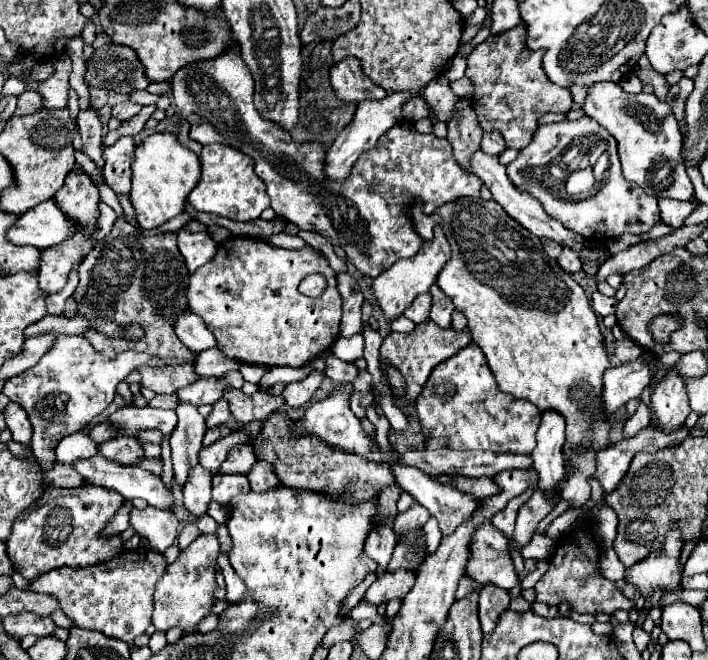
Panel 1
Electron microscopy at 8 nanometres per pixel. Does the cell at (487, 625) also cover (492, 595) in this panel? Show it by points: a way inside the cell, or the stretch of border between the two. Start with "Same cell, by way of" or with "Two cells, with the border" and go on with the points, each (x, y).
Same cell, by way of (485, 619), (485, 597)

